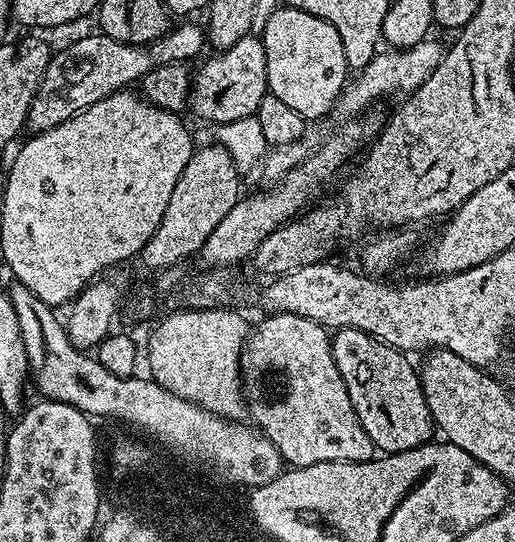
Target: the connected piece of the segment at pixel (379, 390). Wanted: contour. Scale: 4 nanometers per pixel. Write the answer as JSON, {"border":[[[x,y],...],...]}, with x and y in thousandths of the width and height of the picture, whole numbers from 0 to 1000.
{"border":[[[668,603],[649,613],[643,629],[647,666],[654,666],[654,681],[674,712],[678,740],[685,740],[685,755],[717,806],[728,817],[730,827],[744,836],[769,832],[792,832],[810,828],[823,817],[835,817],[841,810],[841,782],[833,747],[825,740],[821,712],[814,708],[812,683],[802,675],[788,653],[757,640],[751,633],[732,629],[722,618],[701,614],[693,607]]]}

